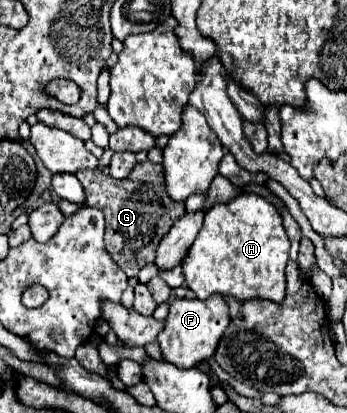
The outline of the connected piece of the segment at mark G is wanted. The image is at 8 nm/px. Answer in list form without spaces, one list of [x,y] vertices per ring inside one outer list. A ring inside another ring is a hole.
[[[138,164],[134,172],[124,180],[104,176],[100,168],[76,172],[80,184],[86,190],[86,206],[94,206],[102,210],[106,216],[104,242],[106,242],[108,254],[130,278],[138,276],[142,266],[154,262],[156,248],[162,236],[166,236],[172,224],[184,214],[184,204],[172,200],[168,192],[164,192],[162,174],[164,174],[162,164],[152,164],[152,172],[148,164]]]

